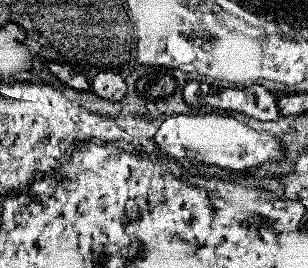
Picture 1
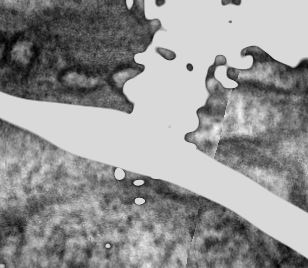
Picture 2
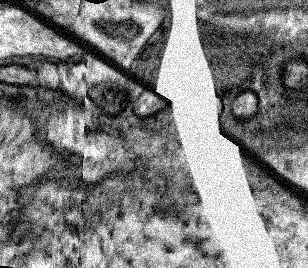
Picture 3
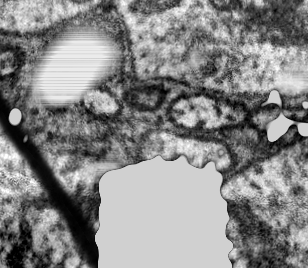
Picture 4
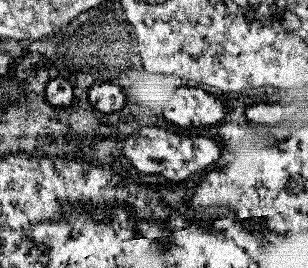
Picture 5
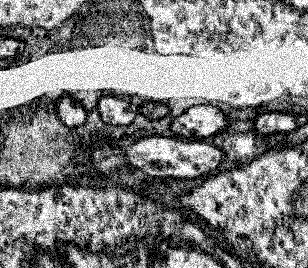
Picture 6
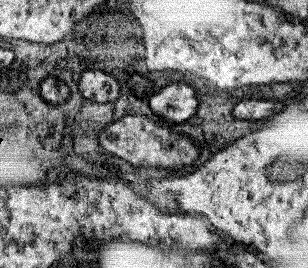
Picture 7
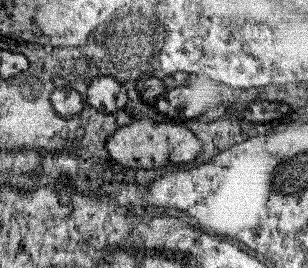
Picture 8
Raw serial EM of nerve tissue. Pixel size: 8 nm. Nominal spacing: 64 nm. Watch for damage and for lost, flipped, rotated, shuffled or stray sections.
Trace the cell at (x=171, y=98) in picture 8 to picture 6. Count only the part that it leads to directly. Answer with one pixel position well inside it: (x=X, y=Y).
(x=200, y=123)

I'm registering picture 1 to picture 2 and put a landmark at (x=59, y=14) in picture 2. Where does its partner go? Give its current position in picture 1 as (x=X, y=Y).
(x=43, y=6)

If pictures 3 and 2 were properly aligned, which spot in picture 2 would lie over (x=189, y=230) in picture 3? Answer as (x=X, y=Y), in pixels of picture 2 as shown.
(x=92, y=240)

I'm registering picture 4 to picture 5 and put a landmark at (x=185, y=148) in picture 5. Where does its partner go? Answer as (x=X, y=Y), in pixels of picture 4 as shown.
(x=189, y=150)

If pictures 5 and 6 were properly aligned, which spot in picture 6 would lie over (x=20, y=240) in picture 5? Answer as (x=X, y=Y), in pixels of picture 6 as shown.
(x=36, y=251)

